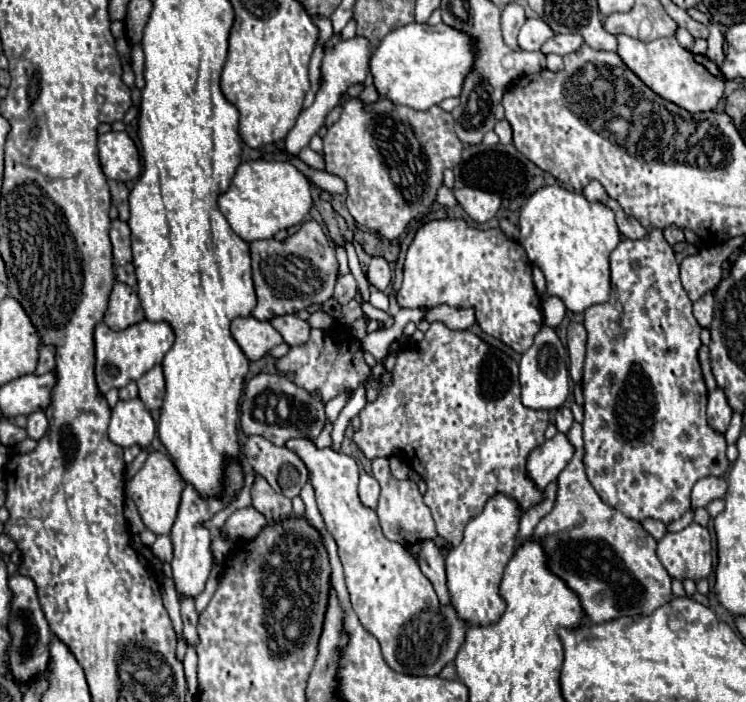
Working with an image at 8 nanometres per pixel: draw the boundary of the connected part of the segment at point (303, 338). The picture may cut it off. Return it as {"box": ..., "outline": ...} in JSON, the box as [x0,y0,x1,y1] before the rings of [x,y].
{"box":[270,316,310,346],"outline":[[[276,316],[276,320],[272,320],[270,324],[274,324],[274,328],[282,334],[284,342],[290,346],[302,346],[310,338],[308,322],[300,320],[298,316]]]}

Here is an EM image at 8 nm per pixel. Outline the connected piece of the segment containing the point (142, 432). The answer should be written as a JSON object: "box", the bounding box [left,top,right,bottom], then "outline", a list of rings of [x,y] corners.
{"box":[108,398,156,448],"outline":[[[140,398],[136,400],[118,400],[118,404],[112,408],[112,420],[108,428],[108,436],[114,444],[128,448],[128,446],[140,446],[146,448],[156,434],[156,424],[142,404]]]}

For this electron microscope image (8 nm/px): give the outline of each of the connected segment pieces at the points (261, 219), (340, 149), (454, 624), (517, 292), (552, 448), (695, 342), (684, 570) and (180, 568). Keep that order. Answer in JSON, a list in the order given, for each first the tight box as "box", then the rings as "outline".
[{"box":[218,160,314,242],"outline":[[[252,160],[252,162],[244,162],[244,164],[238,166],[236,176],[234,176],[228,192],[224,192],[218,198],[218,206],[220,206],[220,212],[226,216],[228,224],[232,226],[232,230],[242,240],[254,242],[254,240],[272,238],[278,230],[286,230],[290,226],[296,226],[296,224],[304,222],[306,214],[314,206],[314,200],[312,200],[308,178],[294,164],[290,164],[290,162],[274,162],[274,160]]]},{"box":[324,98,462,240],"outline":[[[352,98],[352,100],[346,100],[346,102],[342,100],[342,116],[340,116],[340,120],[338,120],[336,124],[332,124],[332,126],[328,128],[328,134],[324,136],[324,156],[326,156],[326,172],[336,174],[336,176],[340,176],[340,178],[346,180],[346,186],[348,186],[348,200],[346,200],[346,206],[348,206],[350,214],[354,216],[354,220],[356,220],[358,224],[364,224],[364,226],[368,226],[368,228],[380,232],[386,240],[396,240],[396,238],[404,232],[404,228],[408,226],[408,222],[410,222],[412,218],[416,218],[418,214],[426,212],[428,206],[434,202],[436,190],[442,186],[442,172],[444,172],[444,168],[454,168],[454,166],[460,162],[460,156],[462,156],[462,142],[460,142],[460,138],[458,138],[456,132],[454,132],[452,114],[450,114],[450,112],[444,112],[440,106],[432,106],[432,108],[426,110],[426,112],[418,112],[418,110],[412,110],[412,108],[396,106],[396,104],[392,104],[390,100],[378,100],[378,102],[374,102],[374,104],[364,104],[364,106],[362,106],[360,100]]]},{"box":[286,440,468,676],"outline":[[[290,440],[286,448],[294,450],[306,464],[312,476],[312,486],[316,490],[318,510],[324,518],[328,532],[334,536],[338,544],[338,556],[344,566],[344,576],[348,582],[352,610],[360,618],[360,624],[380,642],[382,656],[386,664],[402,674],[412,676],[438,676],[442,668],[454,662],[458,650],[466,638],[468,622],[462,620],[452,604],[442,606],[432,582],[422,574],[416,558],[408,552],[404,544],[392,542],[382,534],[380,520],[372,508],[366,508],[358,496],[358,466],[354,458],[334,452],[330,448],[318,450],[312,440]]]},{"box":[396,218,544,354],"outline":[[[444,218],[432,220],[418,228],[404,262],[404,280],[402,288],[396,292],[396,300],[400,308],[424,308],[424,304],[448,304],[452,308],[472,308],[476,314],[476,322],[488,336],[498,338],[514,352],[522,354],[532,346],[534,336],[544,326],[540,296],[536,294],[532,282],[532,266],[526,258],[522,246],[502,234],[500,228],[480,230],[470,226],[462,218]]]},{"box":[526,434,574,490],"outline":[[[556,434],[552,440],[546,440],[542,446],[534,448],[526,460],[526,474],[536,484],[538,490],[544,490],[550,482],[558,478],[564,466],[574,454],[572,444],[564,434]]]},{"box":[582,228,730,524],"outline":[[[652,228],[646,238],[642,240],[620,240],[620,244],[610,254],[610,272],[612,272],[612,294],[610,300],[602,306],[590,306],[584,312],[584,328],[588,332],[586,342],[586,360],[582,372],[582,394],[584,394],[584,466],[590,484],[598,492],[598,496],[612,508],[620,510],[632,520],[642,522],[644,518],[654,518],[664,524],[678,520],[690,508],[690,490],[696,480],[704,476],[724,476],[730,462],[726,458],[726,440],[718,434],[706,420],[706,398],[708,390],[702,378],[700,362],[698,362],[698,348],[700,348],[700,326],[692,316],[692,302],[684,292],[678,276],[678,262],[674,258],[672,246],[664,240],[662,230]]]},{"box":[658,522,712,580],"outline":[[[692,522],[680,532],[668,532],[658,542],[658,558],[674,580],[706,578],[712,572],[712,542],[708,528]]]},{"box":[170,458,252,598],"outline":[[[234,458],[226,460],[226,488],[224,488],[224,496],[220,500],[202,500],[192,486],[184,488],[182,502],[180,502],[180,508],[178,508],[178,518],[176,518],[172,532],[170,532],[170,538],[172,538],[172,544],[174,544],[174,558],[172,558],[170,566],[172,566],[172,580],[176,584],[178,596],[196,598],[204,592],[204,586],[206,586],[206,580],[208,580],[208,574],[210,574],[210,568],[212,568],[212,554],[210,554],[210,548],[208,548],[210,532],[202,526],[202,522],[210,520],[218,510],[226,508],[232,502],[232,498],[240,492],[244,472],[248,472],[248,470],[252,470],[252,468],[244,460],[242,462],[238,462]]]}]

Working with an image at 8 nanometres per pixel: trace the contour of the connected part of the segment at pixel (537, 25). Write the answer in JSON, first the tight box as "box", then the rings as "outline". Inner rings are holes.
{"box":[518,18,554,50],"outline":[[[530,18],[520,28],[518,46],[522,50],[538,50],[550,36],[554,36],[554,32],[548,28],[548,24],[544,24],[540,18]]]}

